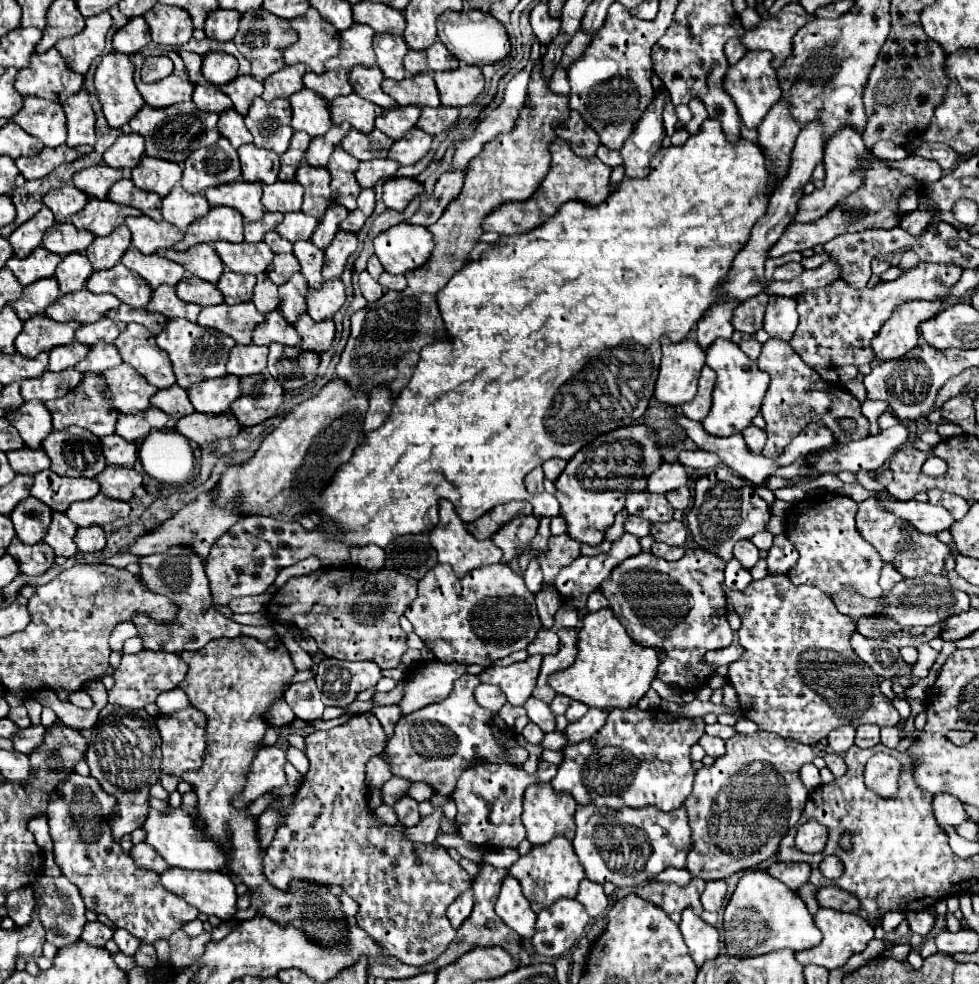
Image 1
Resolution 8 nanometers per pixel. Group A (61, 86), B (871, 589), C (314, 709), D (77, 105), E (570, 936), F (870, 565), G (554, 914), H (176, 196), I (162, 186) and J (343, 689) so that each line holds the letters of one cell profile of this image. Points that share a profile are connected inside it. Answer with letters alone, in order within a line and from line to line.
A
B F
C
D
E G
H
I
J

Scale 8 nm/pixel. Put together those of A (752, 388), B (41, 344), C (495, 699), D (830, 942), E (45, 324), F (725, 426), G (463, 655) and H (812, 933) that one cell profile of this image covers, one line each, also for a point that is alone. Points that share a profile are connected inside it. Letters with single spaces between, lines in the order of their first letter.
A F
B E
C
D
G
H

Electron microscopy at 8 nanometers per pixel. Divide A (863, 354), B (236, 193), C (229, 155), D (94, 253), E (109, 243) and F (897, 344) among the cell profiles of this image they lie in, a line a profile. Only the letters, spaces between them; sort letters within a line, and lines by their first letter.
A
B
C
D E
F

